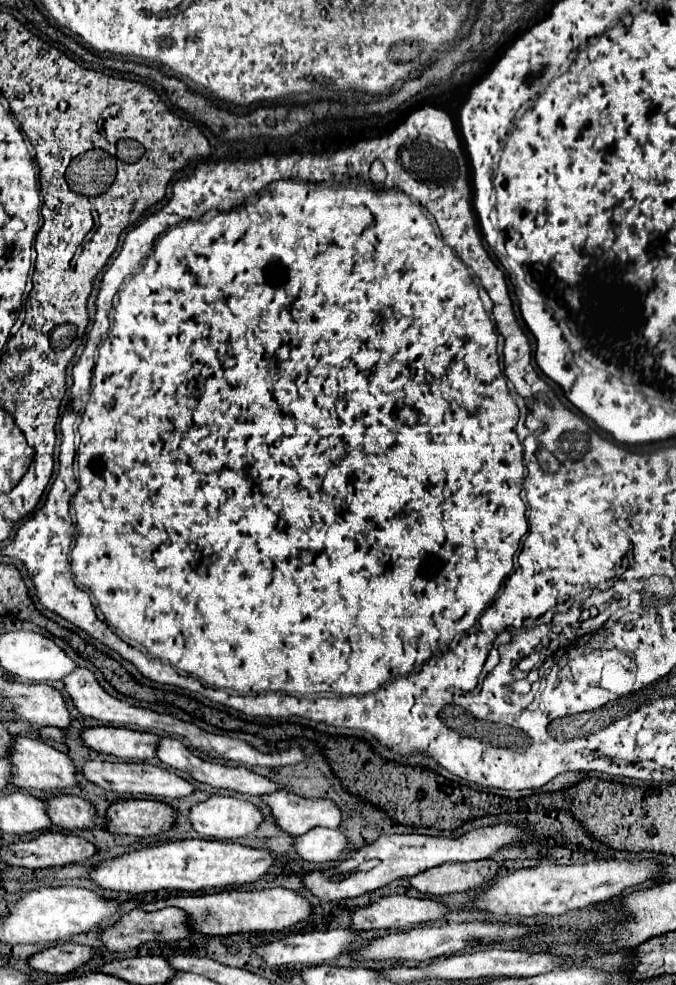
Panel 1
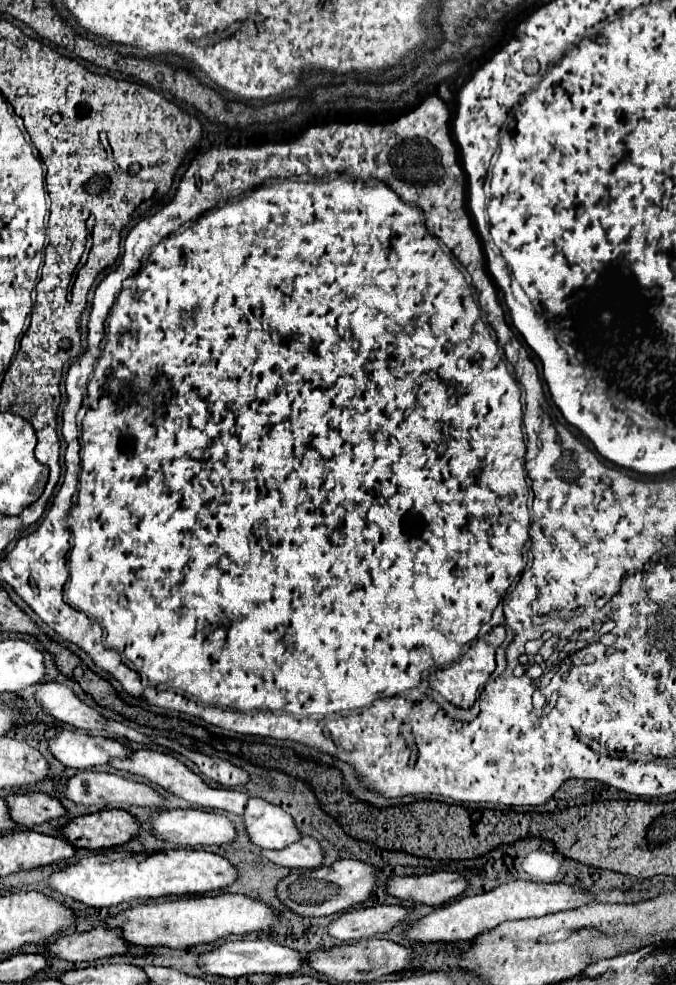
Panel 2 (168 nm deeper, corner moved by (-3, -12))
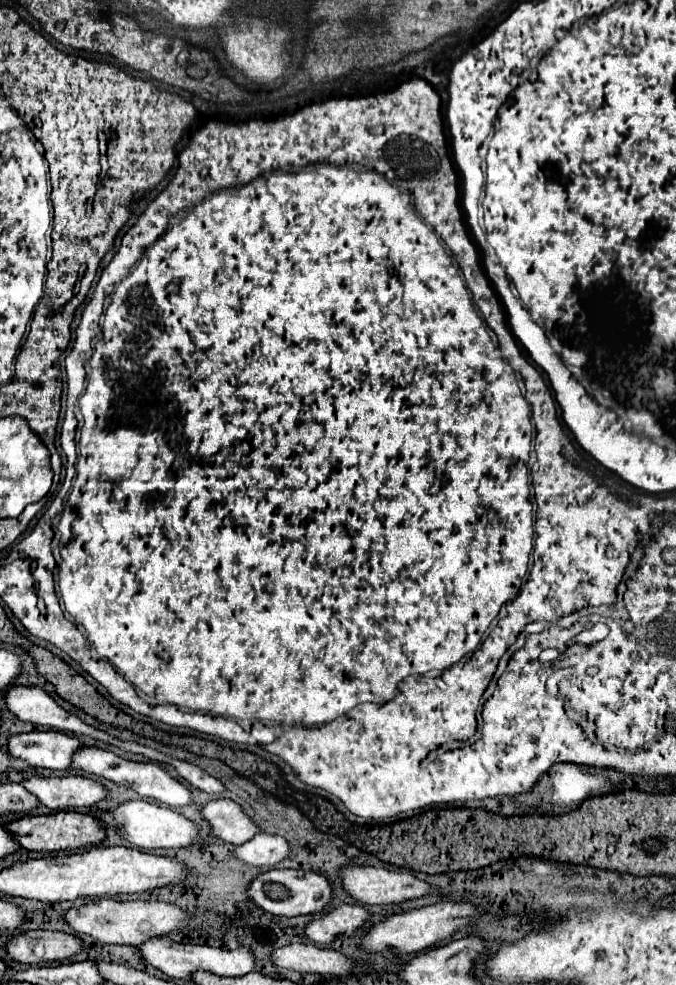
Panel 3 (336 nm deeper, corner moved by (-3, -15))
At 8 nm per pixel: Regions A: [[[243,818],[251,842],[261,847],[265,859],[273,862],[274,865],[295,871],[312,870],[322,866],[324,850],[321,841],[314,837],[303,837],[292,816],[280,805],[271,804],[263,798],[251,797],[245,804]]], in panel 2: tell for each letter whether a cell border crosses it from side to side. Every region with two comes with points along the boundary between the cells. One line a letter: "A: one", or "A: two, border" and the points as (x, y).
A: two, border (302, 838), (281, 849), (263, 849)

